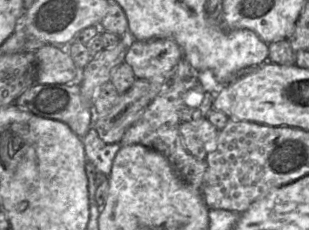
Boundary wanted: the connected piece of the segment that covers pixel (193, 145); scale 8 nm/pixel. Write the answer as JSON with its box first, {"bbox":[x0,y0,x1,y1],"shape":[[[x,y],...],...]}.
{"bbox":[179,119,219,160],"shape":[[[207,119],[181,122],[179,127],[185,149],[197,159],[205,160],[216,147],[219,130]]]}

